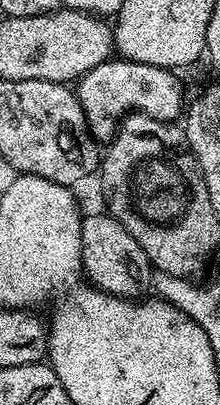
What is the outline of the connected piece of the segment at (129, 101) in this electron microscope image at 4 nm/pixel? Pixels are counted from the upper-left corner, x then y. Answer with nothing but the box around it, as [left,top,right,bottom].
[75,59,186,143]

